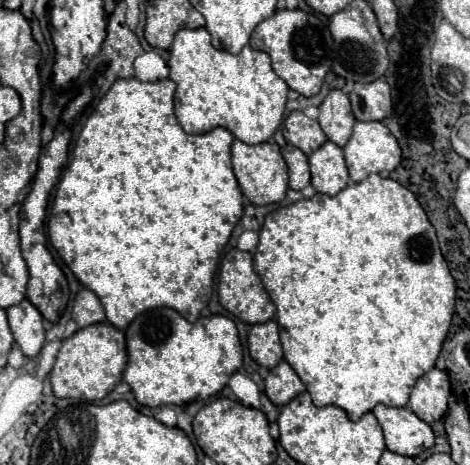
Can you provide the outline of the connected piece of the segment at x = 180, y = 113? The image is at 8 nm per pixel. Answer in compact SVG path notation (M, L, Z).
M205 27L179 29L175 33L175 41L169 49L169 69L171 69L169 79L173 79L177 83L175 117L185 133L207 133L215 127L225 127L239 141L255 145L255 143L267 141L283 121L289 87L273 71L271 59L265 51L257 51L247 45L239 55L231 55L229 51L221 51L211 45L211 35Z

